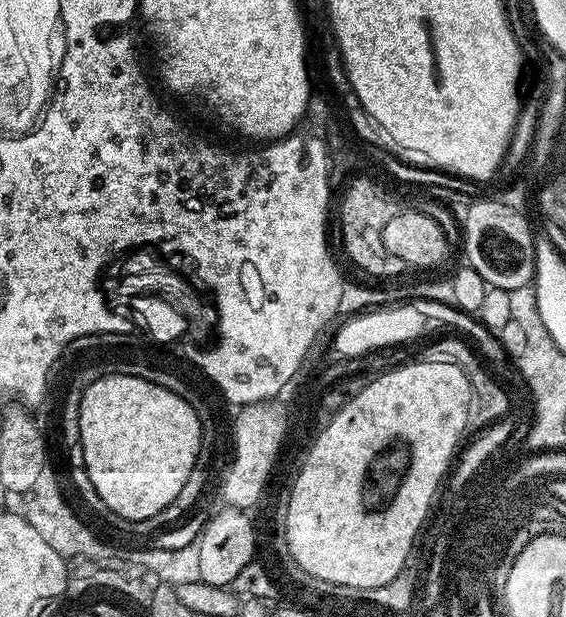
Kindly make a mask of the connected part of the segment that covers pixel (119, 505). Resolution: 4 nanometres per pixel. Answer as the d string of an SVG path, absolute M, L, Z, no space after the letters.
M103 374L83 390L77 438L89 481L111 511L123 519L152 518L181 493L190 471L200 463L202 426L192 401L143 377Z

